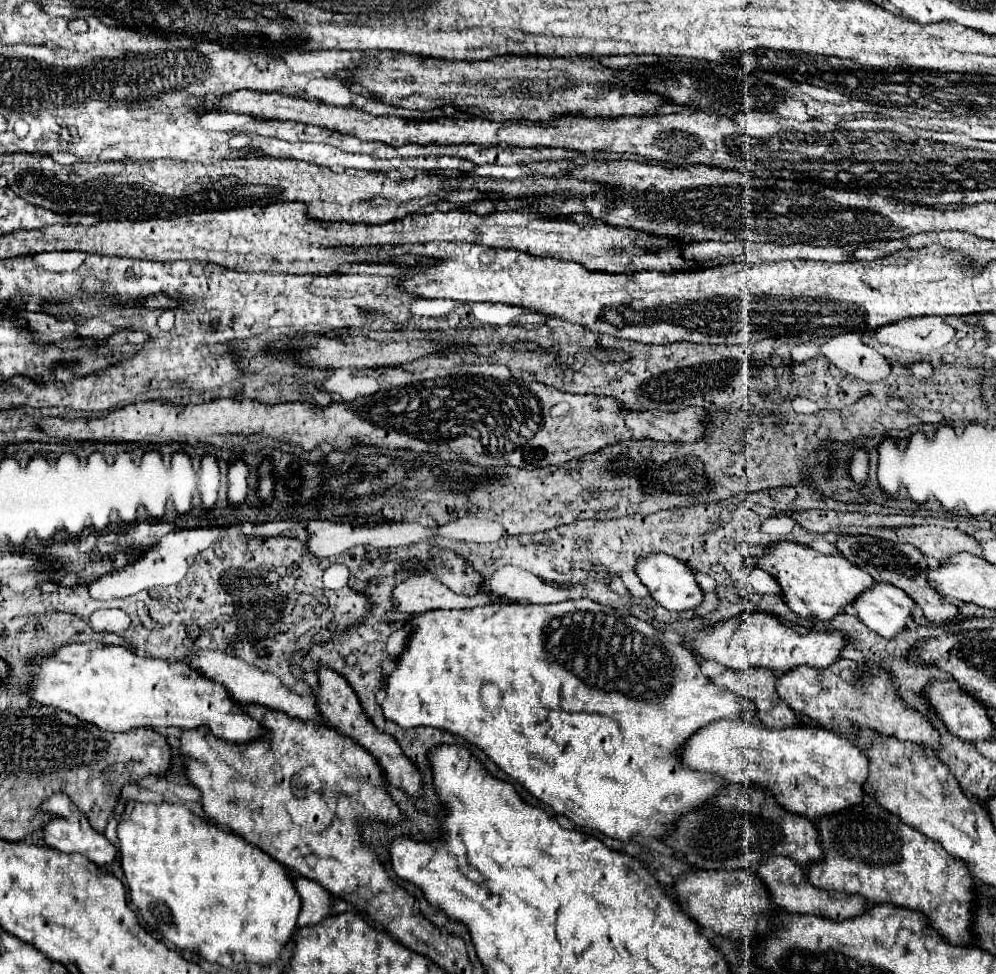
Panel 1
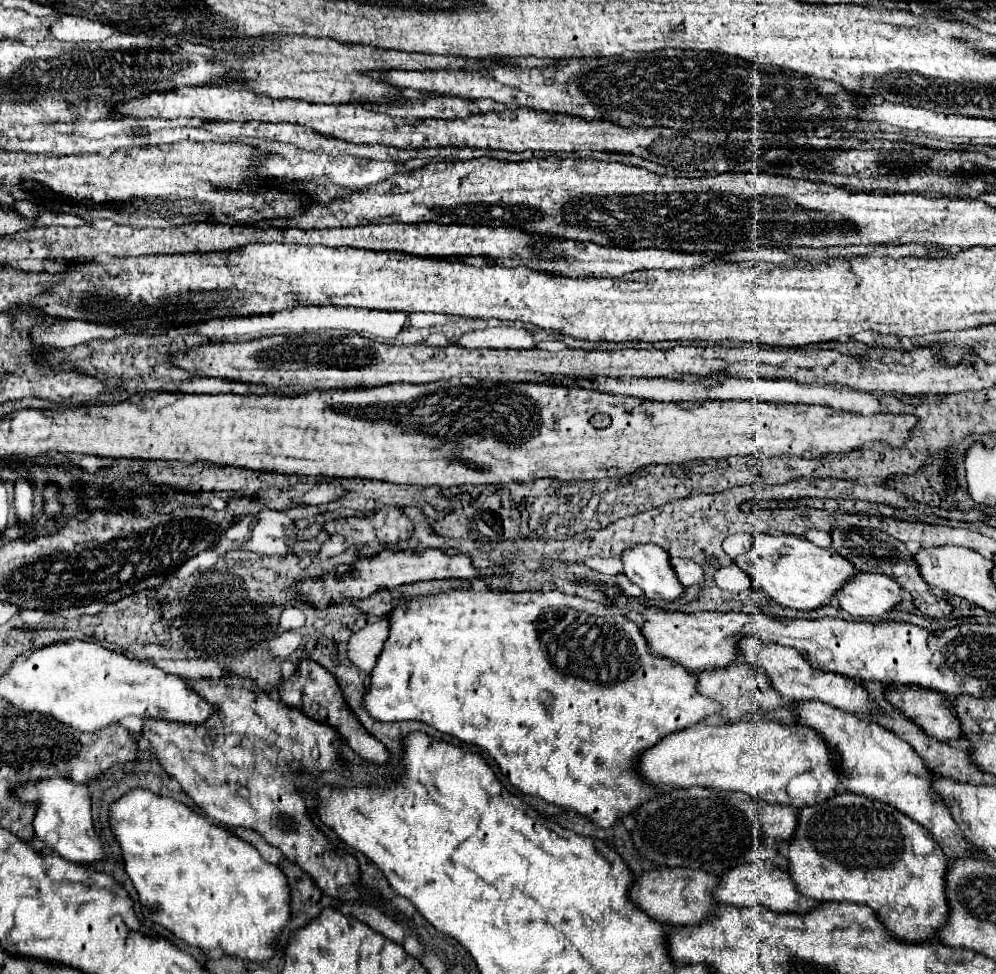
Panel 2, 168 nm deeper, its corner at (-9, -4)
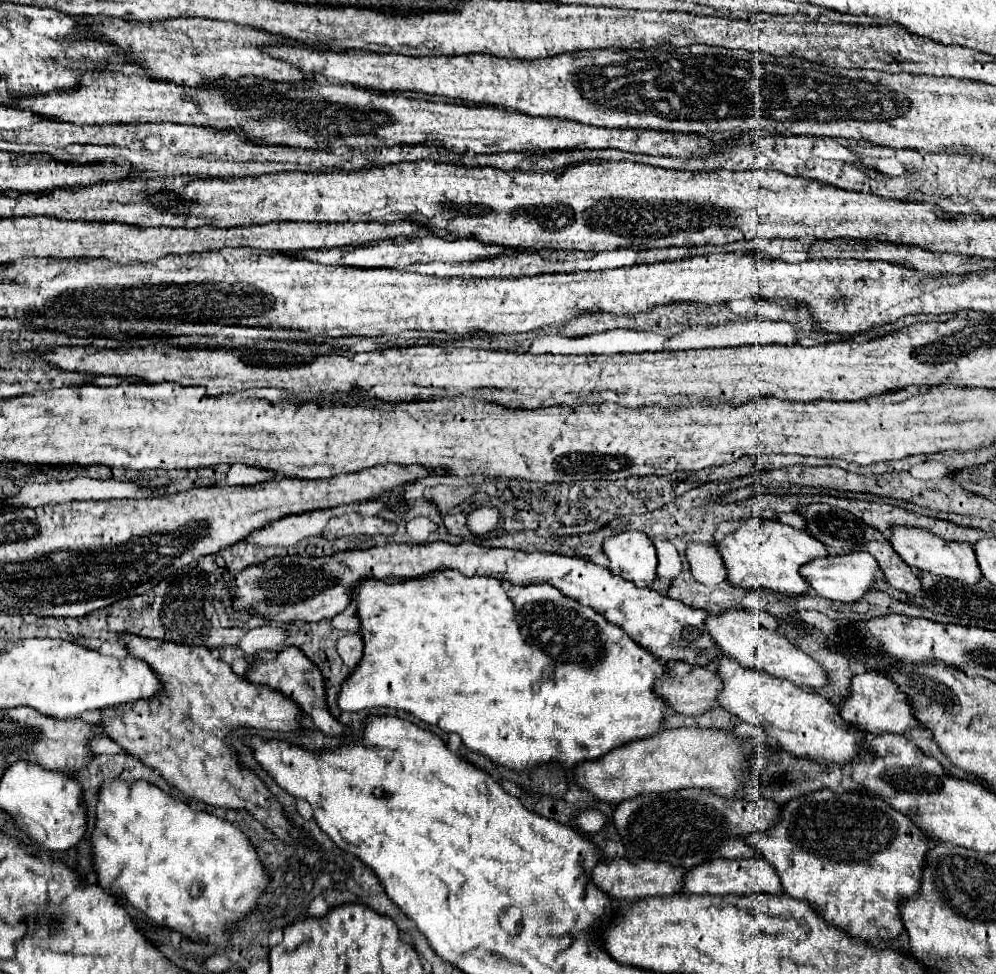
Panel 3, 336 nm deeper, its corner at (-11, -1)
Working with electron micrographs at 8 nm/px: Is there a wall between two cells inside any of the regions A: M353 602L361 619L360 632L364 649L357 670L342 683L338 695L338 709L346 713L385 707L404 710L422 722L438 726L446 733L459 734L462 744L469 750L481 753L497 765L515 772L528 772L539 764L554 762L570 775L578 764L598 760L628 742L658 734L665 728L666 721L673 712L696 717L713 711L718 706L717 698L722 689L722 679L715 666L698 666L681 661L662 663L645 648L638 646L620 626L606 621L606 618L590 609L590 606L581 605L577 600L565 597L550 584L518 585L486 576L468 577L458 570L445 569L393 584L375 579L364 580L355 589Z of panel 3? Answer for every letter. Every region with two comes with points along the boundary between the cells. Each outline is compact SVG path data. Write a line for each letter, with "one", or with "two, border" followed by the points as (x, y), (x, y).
A: two, border (665, 663), (664, 666), (667, 673), (655, 683), (653, 688), (673, 711)

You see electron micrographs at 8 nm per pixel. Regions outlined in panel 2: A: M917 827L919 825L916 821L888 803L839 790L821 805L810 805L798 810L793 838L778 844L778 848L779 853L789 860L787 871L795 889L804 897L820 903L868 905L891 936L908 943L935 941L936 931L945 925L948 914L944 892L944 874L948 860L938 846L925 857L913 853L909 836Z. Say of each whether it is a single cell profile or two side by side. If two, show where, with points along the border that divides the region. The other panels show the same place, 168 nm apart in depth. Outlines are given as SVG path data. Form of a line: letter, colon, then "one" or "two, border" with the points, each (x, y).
A: one

